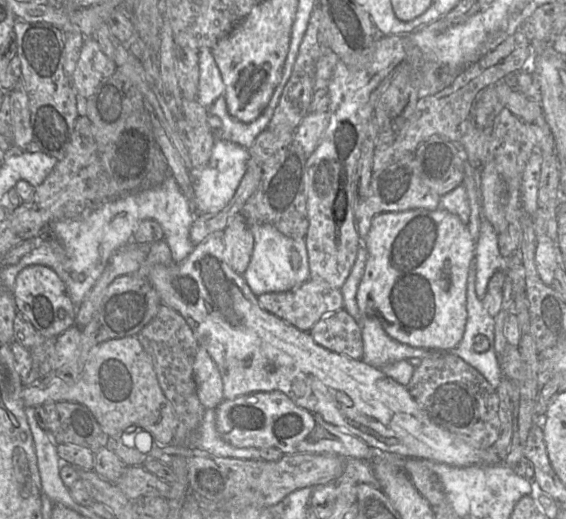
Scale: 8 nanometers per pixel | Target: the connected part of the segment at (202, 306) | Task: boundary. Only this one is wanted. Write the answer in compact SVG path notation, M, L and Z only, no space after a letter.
M214 233L204 239L200 244L196 245L193 251L184 261L167 265L156 264L151 267L148 272L148 279L158 293L161 304L170 307L186 320L199 344L206 349L212 360L215 362L223 381L224 400L233 400L241 395L247 395L255 392L269 392L275 390L281 391L290 397L295 402L295 404L314 413L326 423L337 426L340 429L345 430L359 438L363 443L365 443L373 450L373 458L375 456L375 452L380 452L383 454L396 455L404 459L431 460L458 467L501 463L499 457L492 448L474 448L449 431L443 429L441 426L435 424L428 416L428 414L412 398L407 389L407 386L403 386L387 376L382 369L366 364L361 359L353 359L349 356L330 351L317 344L309 332L301 331L295 326L275 316L274 314L264 310L259 305L258 297L252 292L251 288L244 279L243 274L238 274L235 272L225 261L224 250L225 245L221 234Z

